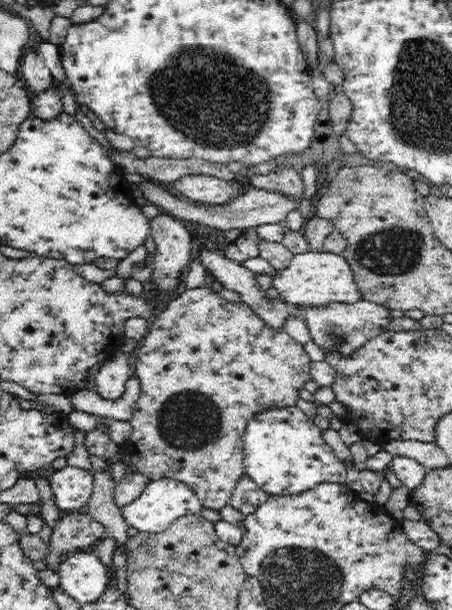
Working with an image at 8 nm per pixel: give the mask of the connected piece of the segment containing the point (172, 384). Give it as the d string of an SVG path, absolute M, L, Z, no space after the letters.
M207 284L197 289L184 291L177 299L174 299L166 310L161 312L152 323L145 336L139 341L136 347L136 364L134 367L135 376L140 380L141 393L135 401L134 413L131 415L132 436L124 449L124 457L134 463L136 471L143 473L151 480L162 478L177 479L185 483L198 496L203 507L208 509L222 509L229 504L238 480L245 474L243 466L243 442L242 434L247 423L262 410L282 409L286 406L294 406L300 398L299 391L304 388L304 384L311 380L310 357L294 338L290 337L286 331L275 328L272 329L264 323L264 320L248 307L246 303L229 303L220 297L220 293L212 290Z

